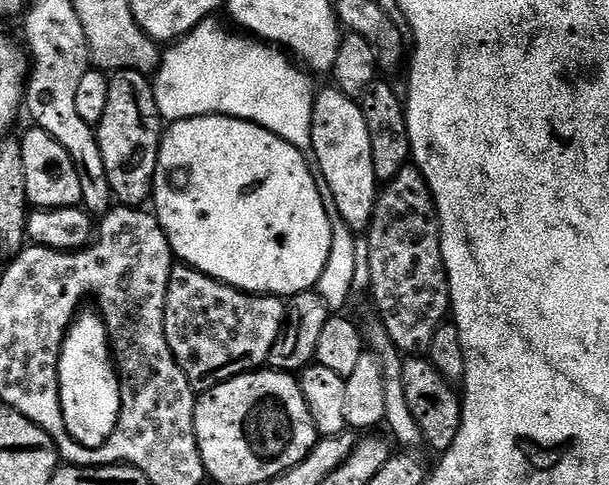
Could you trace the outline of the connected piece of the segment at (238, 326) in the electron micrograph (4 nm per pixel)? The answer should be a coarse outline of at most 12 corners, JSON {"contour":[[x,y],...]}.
{"contour":[[188,264],[164,330],[195,393],[261,369],[283,297]]}

